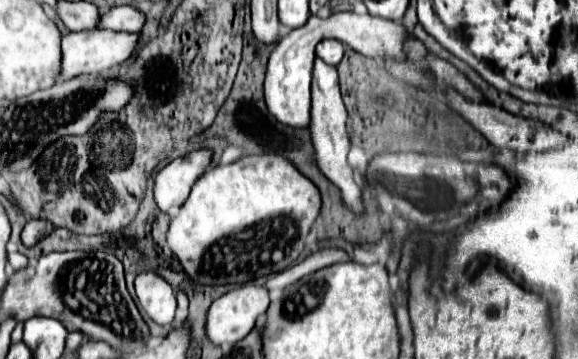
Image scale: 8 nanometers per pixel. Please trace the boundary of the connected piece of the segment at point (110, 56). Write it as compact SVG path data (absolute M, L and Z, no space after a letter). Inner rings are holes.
M86 30L86 32L72 32L68 36L62 36L62 76L60 82L80 76L80 74L100 74L106 68L112 68L114 64L126 62L136 46L138 46L140 34L126 34L126 32L114 32L114 30Z

